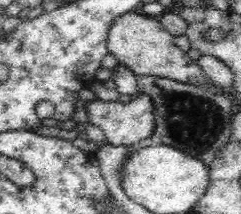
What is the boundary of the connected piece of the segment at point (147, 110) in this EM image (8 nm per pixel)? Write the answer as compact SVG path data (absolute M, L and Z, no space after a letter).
M148 96L133 98L128 104L93 98L84 103L84 109L89 123L100 127L113 145L131 146L153 135L154 119Z

